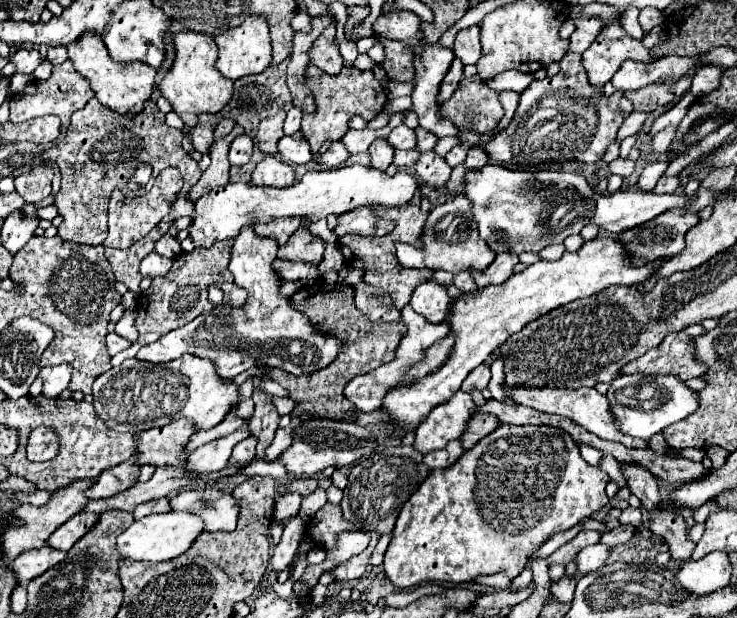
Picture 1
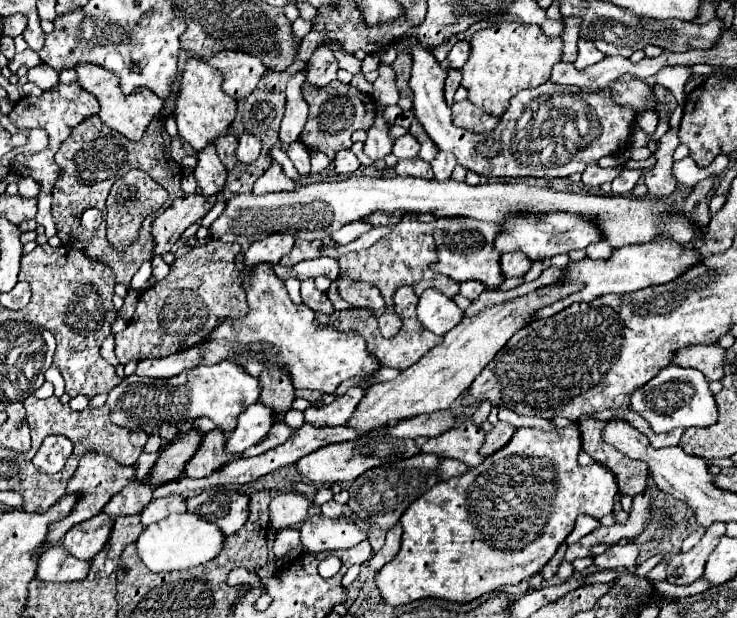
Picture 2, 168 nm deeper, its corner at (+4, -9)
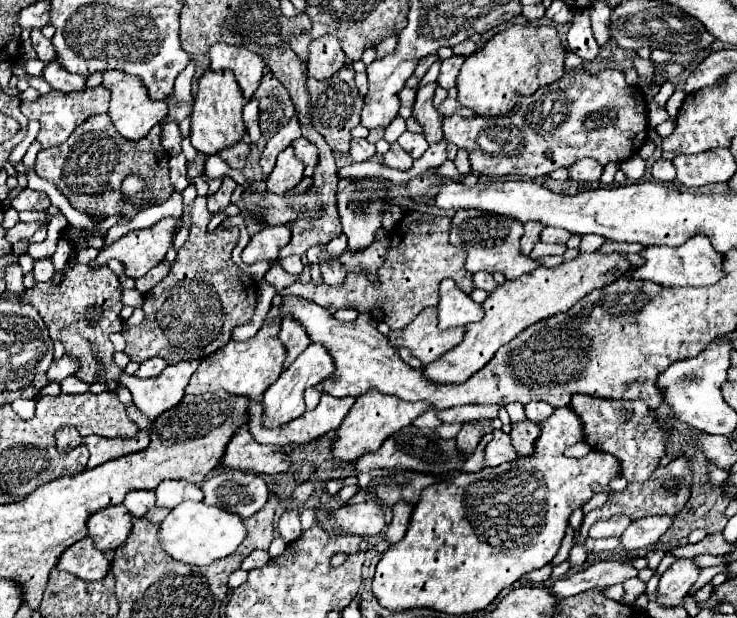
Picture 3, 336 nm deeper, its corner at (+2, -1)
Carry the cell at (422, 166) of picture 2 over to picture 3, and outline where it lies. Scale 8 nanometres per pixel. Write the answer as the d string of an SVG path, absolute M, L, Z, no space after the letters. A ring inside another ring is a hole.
M393 142L391 148L387 150L387 154L383 156L383 162L389 166L389 168L397 168L397 170L409 170L413 160L411 156L407 156L407 152L397 144Z

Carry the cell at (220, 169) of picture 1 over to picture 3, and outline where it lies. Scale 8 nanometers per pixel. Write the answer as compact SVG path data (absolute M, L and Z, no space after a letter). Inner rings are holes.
M163 218L151 228L129 232L121 240L103 248L97 258L89 262L89 266L101 268L107 266L111 258L115 258L123 264L123 274L127 278L141 278L165 258L171 246L175 224L177 218Z

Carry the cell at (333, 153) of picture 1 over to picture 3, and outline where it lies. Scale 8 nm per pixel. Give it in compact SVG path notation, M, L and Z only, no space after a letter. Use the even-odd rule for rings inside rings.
M353 140L349 156L353 162L363 162L375 156L375 144L369 144L367 140Z

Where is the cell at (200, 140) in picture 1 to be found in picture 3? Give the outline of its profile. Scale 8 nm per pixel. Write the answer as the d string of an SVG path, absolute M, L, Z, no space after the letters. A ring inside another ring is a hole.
M223 176L223 186L219 188L217 194L209 196L209 202L207 202L211 214L215 214L215 212L219 212L219 210L225 210L225 208L231 204L231 194L233 194L235 186L237 186L237 184L235 184L229 176Z

